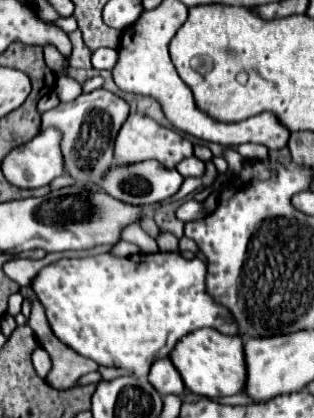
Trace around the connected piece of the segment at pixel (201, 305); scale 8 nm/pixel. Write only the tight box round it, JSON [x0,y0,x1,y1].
[31,252,239,376]

